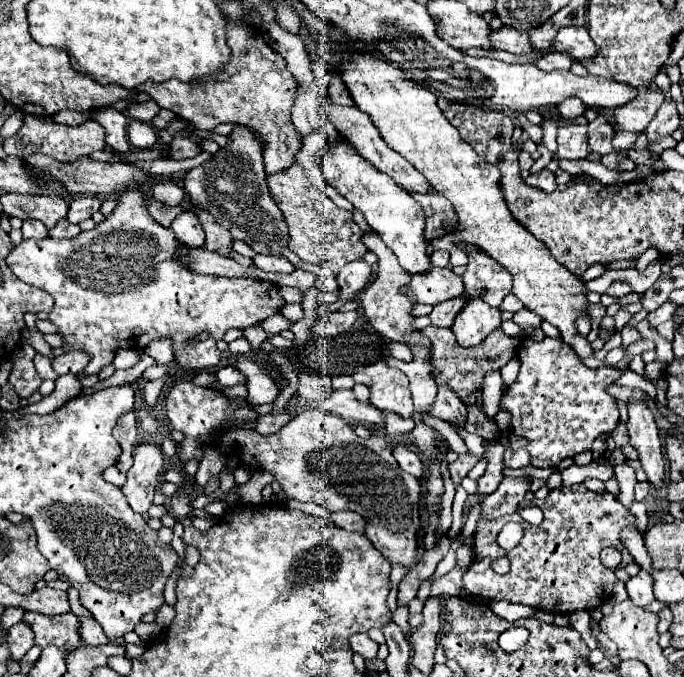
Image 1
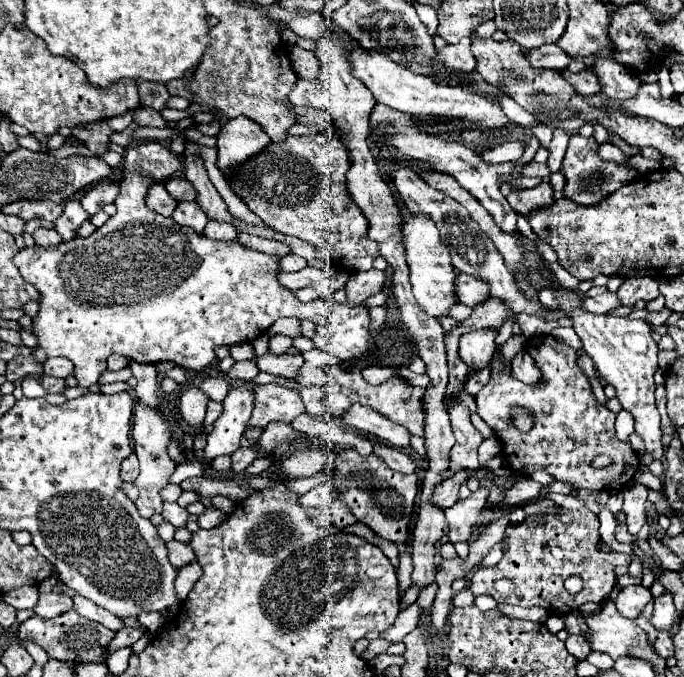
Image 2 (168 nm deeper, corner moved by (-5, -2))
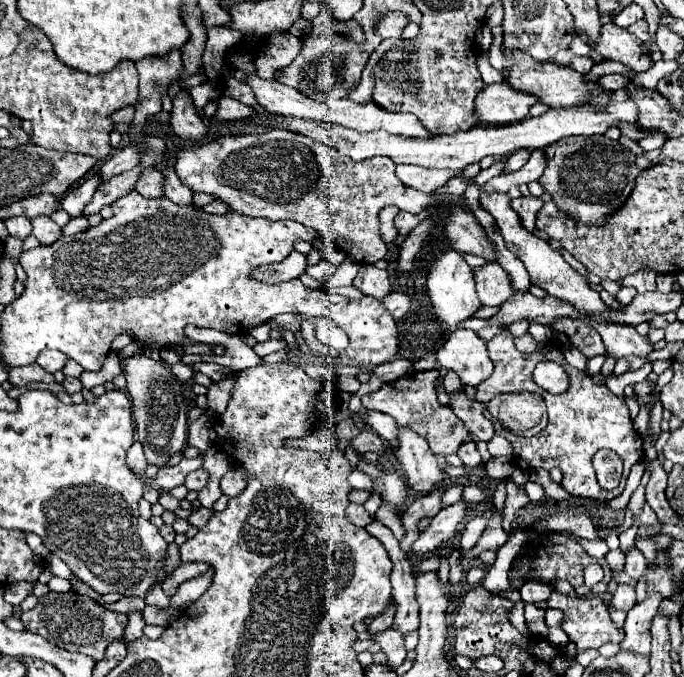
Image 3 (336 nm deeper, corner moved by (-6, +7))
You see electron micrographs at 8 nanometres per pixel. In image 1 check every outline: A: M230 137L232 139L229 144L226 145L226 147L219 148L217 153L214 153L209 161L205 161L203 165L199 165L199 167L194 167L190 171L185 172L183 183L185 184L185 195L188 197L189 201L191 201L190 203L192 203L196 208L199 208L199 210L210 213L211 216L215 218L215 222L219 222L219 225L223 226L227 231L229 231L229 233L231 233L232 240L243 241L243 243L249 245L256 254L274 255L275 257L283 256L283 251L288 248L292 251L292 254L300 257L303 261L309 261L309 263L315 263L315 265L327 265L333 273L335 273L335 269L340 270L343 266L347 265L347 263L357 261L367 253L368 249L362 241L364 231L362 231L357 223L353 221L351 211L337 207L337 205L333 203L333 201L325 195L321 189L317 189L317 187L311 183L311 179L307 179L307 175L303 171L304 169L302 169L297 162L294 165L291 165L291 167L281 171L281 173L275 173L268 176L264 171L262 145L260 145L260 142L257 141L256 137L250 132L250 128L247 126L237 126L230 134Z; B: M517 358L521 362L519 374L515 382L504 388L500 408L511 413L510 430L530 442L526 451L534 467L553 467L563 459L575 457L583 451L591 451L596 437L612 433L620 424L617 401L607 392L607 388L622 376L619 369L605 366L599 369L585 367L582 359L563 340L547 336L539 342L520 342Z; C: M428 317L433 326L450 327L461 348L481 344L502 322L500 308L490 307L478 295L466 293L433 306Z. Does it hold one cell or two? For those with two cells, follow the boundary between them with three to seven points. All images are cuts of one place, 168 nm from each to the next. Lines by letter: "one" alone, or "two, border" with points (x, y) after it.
A: two, border (267, 175), (266, 184), (270, 196), (286, 223), (288, 247)
B: one
C: two, border (464, 295), (465, 303), (456, 313), (451, 327)

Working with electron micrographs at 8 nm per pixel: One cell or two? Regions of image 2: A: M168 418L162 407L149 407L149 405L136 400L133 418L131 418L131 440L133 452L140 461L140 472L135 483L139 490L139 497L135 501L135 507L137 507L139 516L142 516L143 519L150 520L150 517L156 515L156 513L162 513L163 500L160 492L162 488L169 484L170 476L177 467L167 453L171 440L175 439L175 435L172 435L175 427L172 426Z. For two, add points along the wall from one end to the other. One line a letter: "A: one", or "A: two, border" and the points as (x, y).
A: one

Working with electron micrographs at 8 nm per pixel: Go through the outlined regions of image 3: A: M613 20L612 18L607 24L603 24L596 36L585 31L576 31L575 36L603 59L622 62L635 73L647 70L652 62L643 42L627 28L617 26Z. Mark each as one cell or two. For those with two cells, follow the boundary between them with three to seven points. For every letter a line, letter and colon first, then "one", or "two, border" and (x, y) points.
A: one

